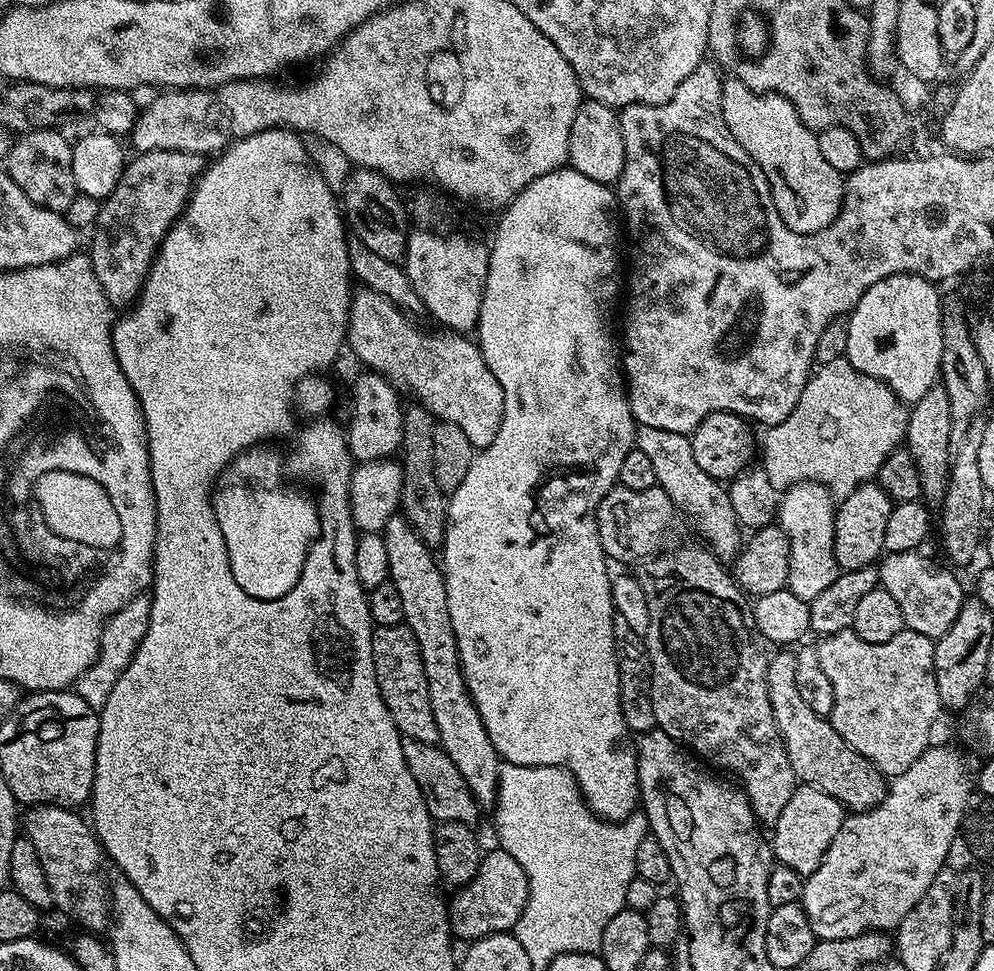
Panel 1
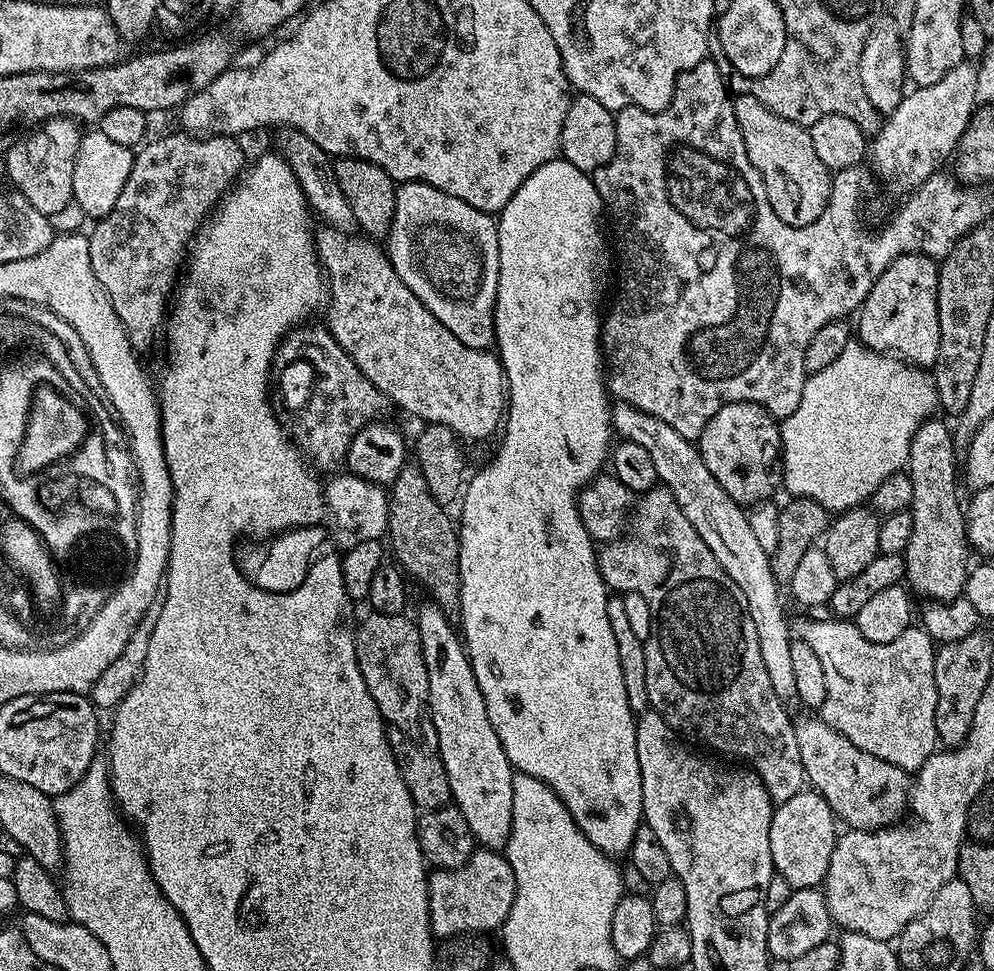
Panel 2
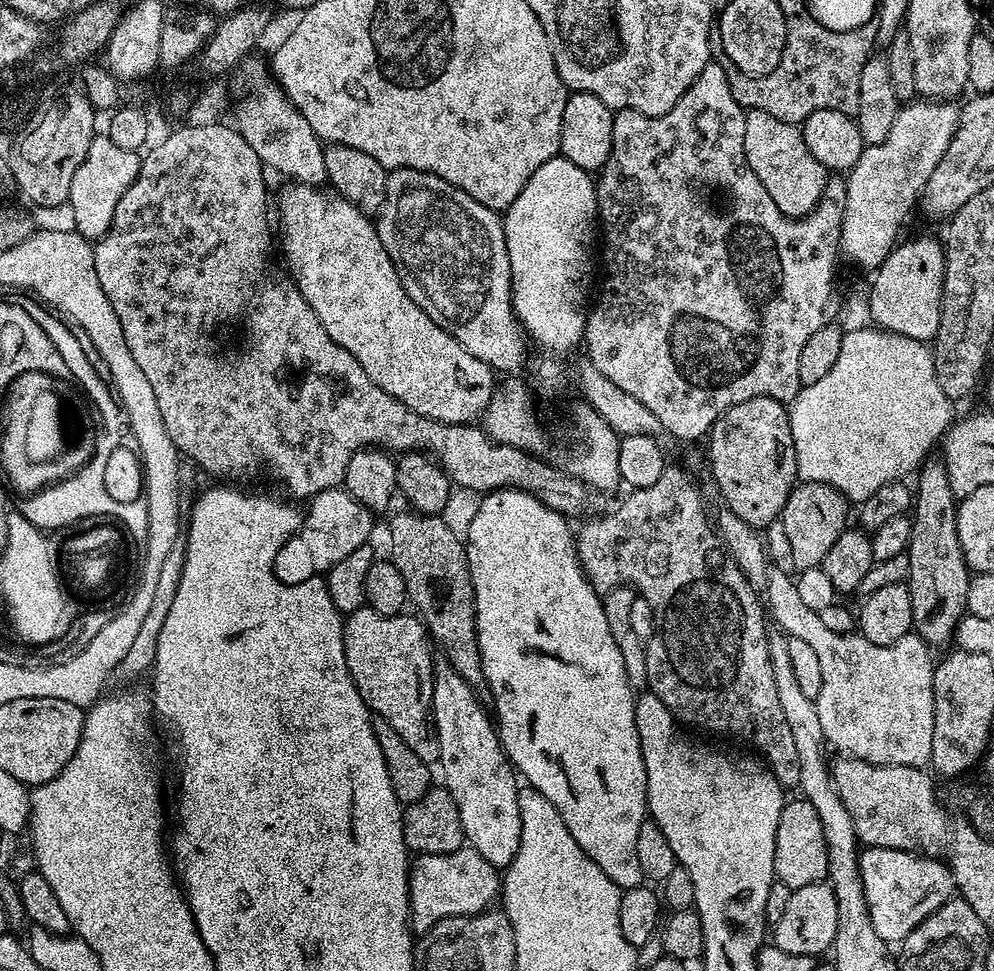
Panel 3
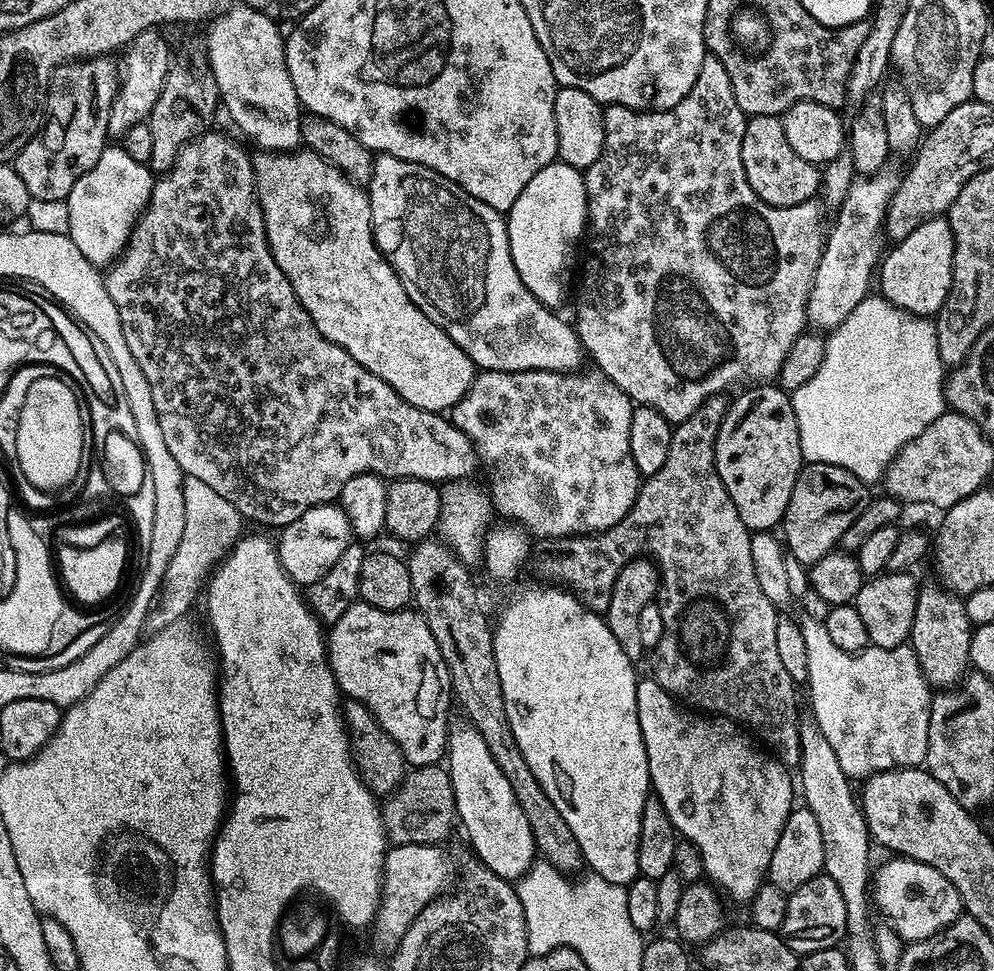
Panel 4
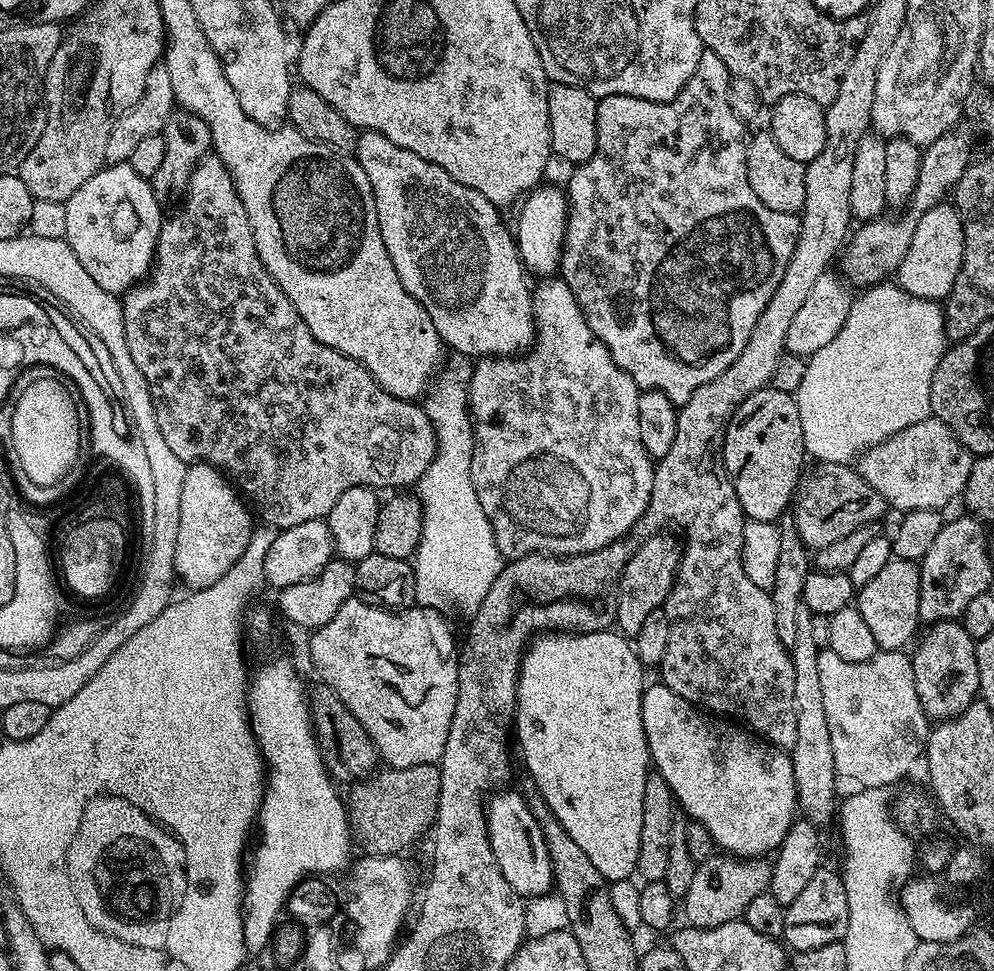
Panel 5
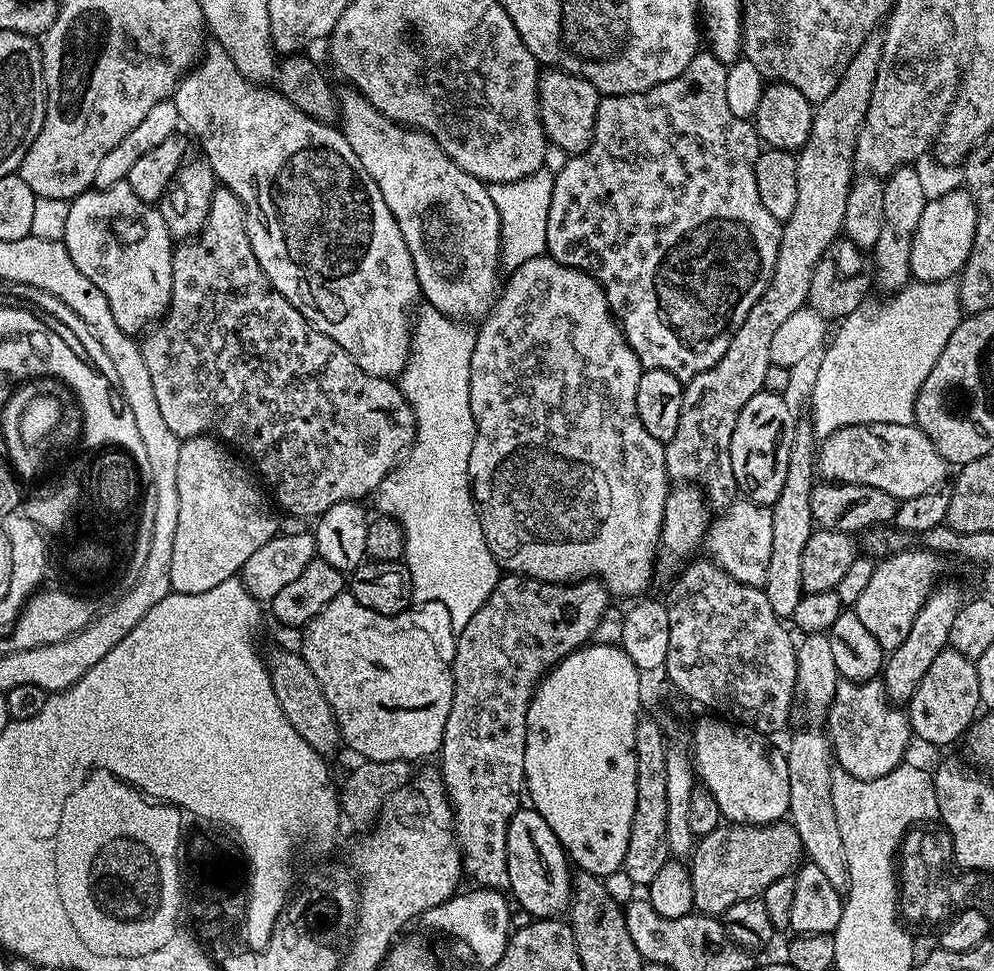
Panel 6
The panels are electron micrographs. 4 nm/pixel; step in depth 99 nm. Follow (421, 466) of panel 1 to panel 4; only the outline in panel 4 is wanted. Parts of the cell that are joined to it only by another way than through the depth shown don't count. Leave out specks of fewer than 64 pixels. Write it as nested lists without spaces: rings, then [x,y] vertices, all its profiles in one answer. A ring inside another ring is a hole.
[[[436,539],[419,541],[409,551],[413,552],[406,556],[415,611],[424,617],[426,626],[430,626],[430,634],[434,634],[438,642],[438,650],[442,650],[442,658],[452,679],[455,703],[468,715],[465,716],[467,723],[482,734],[490,750],[490,758],[498,762],[498,770],[506,774],[506,782],[510,782],[510,790],[514,790],[514,798],[518,798],[518,806],[522,806],[522,814],[526,814],[526,822],[530,822],[537,853],[559,872],[579,873],[585,867],[582,850],[570,826],[566,826],[566,818],[558,814],[558,806],[550,802],[550,794],[542,790],[542,782],[534,778],[534,770],[526,766],[526,758],[522,758],[522,750],[518,750],[518,742],[514,742],[514,730],[510,730],[510,718],[506,718],[502,682],[498,682],[498,666],[494,662],[494,628],[490,616],[488,620],[480,605],[476,584],[468,573],[471,572],[469,565],[463,564],[443,539]]]

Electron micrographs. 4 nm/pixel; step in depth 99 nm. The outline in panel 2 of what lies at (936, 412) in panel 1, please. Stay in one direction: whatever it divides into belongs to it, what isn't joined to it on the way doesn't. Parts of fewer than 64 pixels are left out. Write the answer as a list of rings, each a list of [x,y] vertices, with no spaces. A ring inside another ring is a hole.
[[[936,419],[925,420],[910,444],[906,471],[914,486],[910,509],[914,534],[910,534],[910,546],[906,546],[903,554],[904,570],[907,587],[917,597],[925,596],[928,602],[951,602],[964,595],[970,545],[966,535],[966,512],[956,493],[958,453],[952,441],[952,428]]]

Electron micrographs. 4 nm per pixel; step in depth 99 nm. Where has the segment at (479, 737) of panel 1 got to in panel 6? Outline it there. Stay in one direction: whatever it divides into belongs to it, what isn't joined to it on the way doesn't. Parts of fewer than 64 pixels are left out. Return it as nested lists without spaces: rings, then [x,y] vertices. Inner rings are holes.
[[[521,806],[510,818],[510,830],[506,834],[506,854],[510,874],[510,896],[529,912],[532,918],[556,918],[569,907],[572,899],[573,869],[568,853],[558,842],[554,830],[546,826],[546,818],[531,806]]]

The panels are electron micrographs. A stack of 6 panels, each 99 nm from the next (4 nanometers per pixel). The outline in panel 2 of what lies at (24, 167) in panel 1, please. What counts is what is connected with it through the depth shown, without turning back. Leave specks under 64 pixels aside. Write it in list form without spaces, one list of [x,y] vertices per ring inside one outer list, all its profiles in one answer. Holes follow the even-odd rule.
[[[55,116],[53,120],[47,120],[44,124],[33,127],[27,134],[21,135],[7,149],[11,187],[20,192],[26,202],[30,202],[30,206],[34,206],[34,210],[44,216],[51,216],[56,210],[61,210],[73,201],[74,166],[80,153],[82,135],[81,129],[76,128],[79,128],[77,121],[69,120],[66,116]]]

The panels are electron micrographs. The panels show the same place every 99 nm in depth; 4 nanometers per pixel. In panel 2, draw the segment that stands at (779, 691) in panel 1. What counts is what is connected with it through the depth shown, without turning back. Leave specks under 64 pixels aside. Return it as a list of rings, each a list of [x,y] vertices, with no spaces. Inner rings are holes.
[[[819,718],[799,721],[796,737],[807,783],[831,806],[837,821],[845,820],[849,829],[876,832],[895,825],[903,812],[905,815],[910,804],[910,776],[904,769],[866,754]]]

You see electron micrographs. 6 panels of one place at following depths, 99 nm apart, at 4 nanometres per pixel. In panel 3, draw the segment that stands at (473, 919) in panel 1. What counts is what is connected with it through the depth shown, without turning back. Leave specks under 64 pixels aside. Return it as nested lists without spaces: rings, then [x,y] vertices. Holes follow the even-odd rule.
[[[470,846],[454,850],[450,854],[420,854],[415,857],[408,874],[408,906],[410,909],[410,927],[413,933],[428,932],[438,922],[455,916],[477,916],[480,912],[489,911],[497,903],[502,892],[501,873],[482,854]]]

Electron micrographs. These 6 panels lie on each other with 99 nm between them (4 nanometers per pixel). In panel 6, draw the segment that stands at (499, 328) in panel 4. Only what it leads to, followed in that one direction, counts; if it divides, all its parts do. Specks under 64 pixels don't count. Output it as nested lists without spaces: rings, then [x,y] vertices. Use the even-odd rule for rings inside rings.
[[[344,86],[344,89],[339,89],[338,99],[338,127],[344,133],[346,142],[350,142],[350,150],[354,150],[358,162],[362,162],[366,174],[374,178],[374,186],[382,190],[382,199],[386,201],[386,206],[390,206],[390,214],[394,214],[394,222],[398,222],[398,230],[402,230],[402,238],[406,238],[420,283],[420,294],[427,307],[437,308],[442,314],[461,322],[476,322],[487,316],[502,289],[500,219],[489,185],[474,178],[474,174],[466,174],[466,170],[454,163],[432,136],[417,128],[395,124],[355,88]]]

